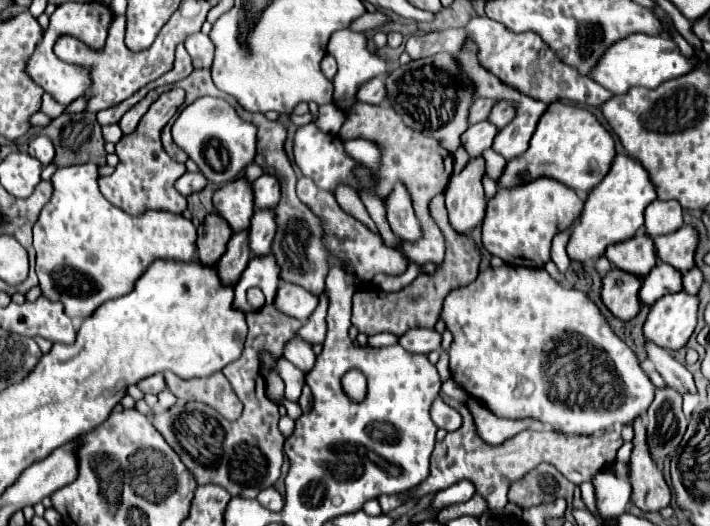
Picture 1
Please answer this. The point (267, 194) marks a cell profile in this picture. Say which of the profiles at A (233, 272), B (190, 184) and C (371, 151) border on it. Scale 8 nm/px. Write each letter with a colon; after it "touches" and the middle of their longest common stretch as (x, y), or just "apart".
A: apart
B: apart
C: apart

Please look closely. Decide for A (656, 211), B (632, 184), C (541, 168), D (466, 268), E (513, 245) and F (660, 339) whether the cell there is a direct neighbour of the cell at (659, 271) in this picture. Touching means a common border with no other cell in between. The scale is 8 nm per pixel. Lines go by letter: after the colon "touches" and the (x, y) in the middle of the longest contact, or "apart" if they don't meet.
A: apart
B: apart
C: apart
D: apart
E: apart
F: touches (663, 296)

